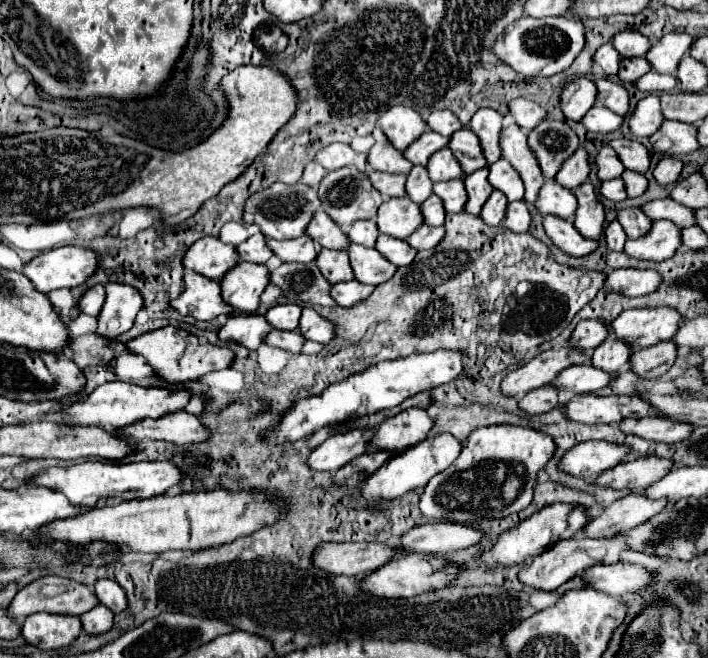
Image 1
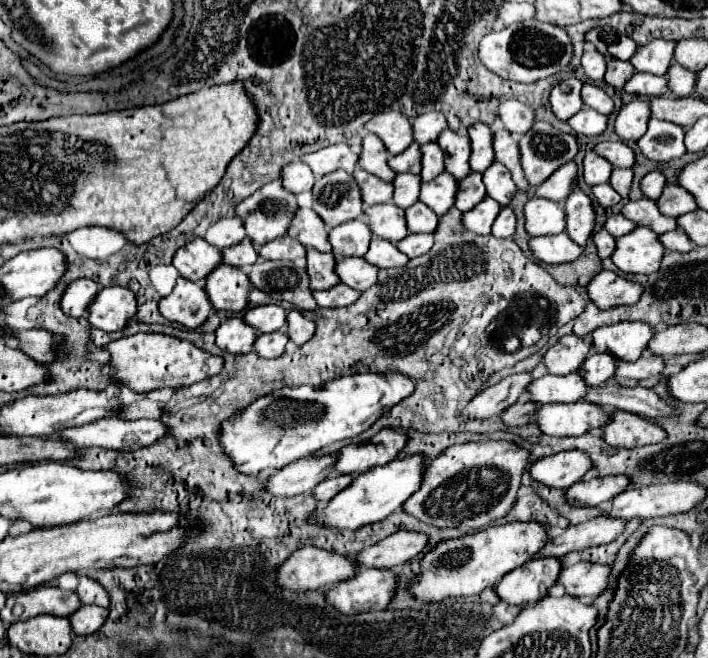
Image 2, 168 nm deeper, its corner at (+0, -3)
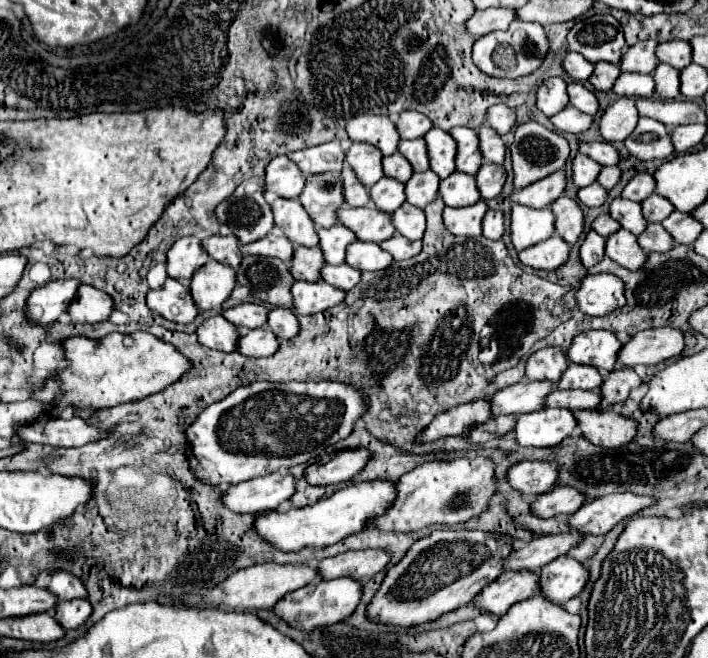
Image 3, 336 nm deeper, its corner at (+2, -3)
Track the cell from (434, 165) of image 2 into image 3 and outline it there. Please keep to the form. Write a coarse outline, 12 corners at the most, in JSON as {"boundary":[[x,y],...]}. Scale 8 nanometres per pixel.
{"boundary":[[401,140],[399,150],[415,172],[429,170],[427,144]]}

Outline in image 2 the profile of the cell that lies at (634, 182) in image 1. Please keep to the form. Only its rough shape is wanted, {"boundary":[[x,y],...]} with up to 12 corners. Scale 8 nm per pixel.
{"boundary":[[613,168],[609,184],[623,198],[633,180],[631,170]]}

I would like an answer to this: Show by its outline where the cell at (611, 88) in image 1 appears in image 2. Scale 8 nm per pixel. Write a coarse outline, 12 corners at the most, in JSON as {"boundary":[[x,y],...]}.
{"boundary":[[583,84],[585,106],[609,116],[613,100],[595,84]]}

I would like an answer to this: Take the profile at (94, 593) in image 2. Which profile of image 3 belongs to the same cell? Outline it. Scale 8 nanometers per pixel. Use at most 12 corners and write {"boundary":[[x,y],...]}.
{"boundary":[[65,570],[51,574],[59,600],[87,598],[83,582]]}

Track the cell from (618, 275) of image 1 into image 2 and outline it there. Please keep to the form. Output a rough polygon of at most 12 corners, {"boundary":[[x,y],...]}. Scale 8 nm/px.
{"boundary":[[599,272],[589,284],[591,302],[609,310],[635,304],[641,286],[615,272]]}

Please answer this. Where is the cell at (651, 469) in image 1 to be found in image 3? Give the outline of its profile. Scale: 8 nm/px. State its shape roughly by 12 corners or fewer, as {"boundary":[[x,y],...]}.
{"boundary":[[557,486],[539,494],[533,512],[541,518],[575,514],[589,498]]}

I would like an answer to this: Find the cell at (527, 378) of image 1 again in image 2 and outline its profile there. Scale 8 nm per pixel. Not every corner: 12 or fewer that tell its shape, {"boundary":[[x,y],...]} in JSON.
{"boundary":[[511,374],[463,408],[465,420],[499,416],[517,402],[533,376]]}

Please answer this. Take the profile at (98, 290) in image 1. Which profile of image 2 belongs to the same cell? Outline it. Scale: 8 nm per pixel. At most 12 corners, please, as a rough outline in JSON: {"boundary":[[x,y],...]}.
{"boundary":[[89,278],[73,280],[63,296],[67,316],[87,316],[87,306],[97,294]]}

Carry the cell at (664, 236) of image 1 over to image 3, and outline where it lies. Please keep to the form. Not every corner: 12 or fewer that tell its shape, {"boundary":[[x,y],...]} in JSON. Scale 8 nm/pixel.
{"boundary":[[625,228],[607,238],[605,254],[637,272],[647,254]]}

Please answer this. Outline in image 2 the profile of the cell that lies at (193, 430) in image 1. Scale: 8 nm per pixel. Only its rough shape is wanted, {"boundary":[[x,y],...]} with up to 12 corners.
{"boundary":[[109,416],[65,428],[75,448],[139,450],[165,436],[159,420]]}

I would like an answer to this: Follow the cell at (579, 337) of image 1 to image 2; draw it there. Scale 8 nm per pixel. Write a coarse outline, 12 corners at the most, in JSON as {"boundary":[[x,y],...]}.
{"boundary":[[563,336],[541,362],[555,376],[577,372],[589,338]]}

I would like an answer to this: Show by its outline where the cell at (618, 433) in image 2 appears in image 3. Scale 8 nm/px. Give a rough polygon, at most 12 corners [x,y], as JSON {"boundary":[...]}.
{"boundary":[[579,410],[581,434],[601,448],[637,436],[637,420],[611,410]]}

